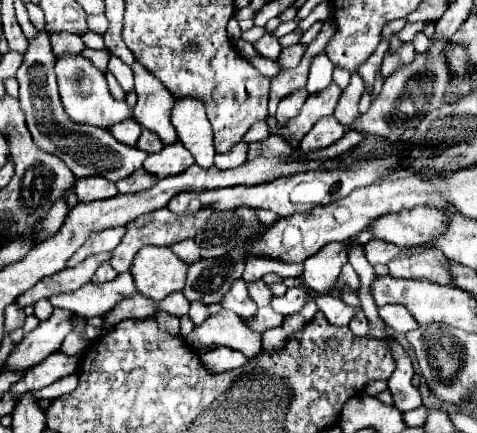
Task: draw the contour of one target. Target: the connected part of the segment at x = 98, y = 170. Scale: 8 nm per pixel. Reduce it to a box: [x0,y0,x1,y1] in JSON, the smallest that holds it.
[17,32,147,182]

